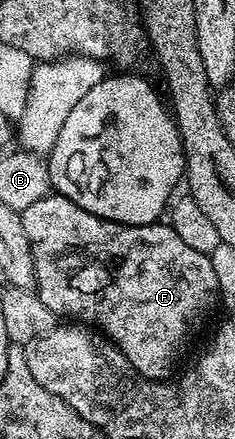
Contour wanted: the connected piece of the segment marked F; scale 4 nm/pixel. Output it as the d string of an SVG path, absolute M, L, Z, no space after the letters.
M56 193L45 195L39 201L35 201L35 205L27 205L27 209L21 212L21 220L23 221L23 230L27 233L27 245L31 249L31 257L33 258L33 268L37 278L35 290L37 296L43 301L43 305L47 305L47 309L51 309L51 313L55 317L70 315L73 318L70 320L76 321L81 325L88 325L104 335L121 352L125 362L133 368L140 378L150 381L164 380L168 376L165 374L176 365L177 358L181 355L181 350L188 345L189 334L192 333L193 326L212 309L213 302L219 299L217 282L215 281L215 269L211 269L209 255L196 249L191 249L168 222L158 221L147 225L139 225L138 227L112 223L103 217L95 217L95 213L87 213L83 209L79 209L79 205L75 205L75 201Z

